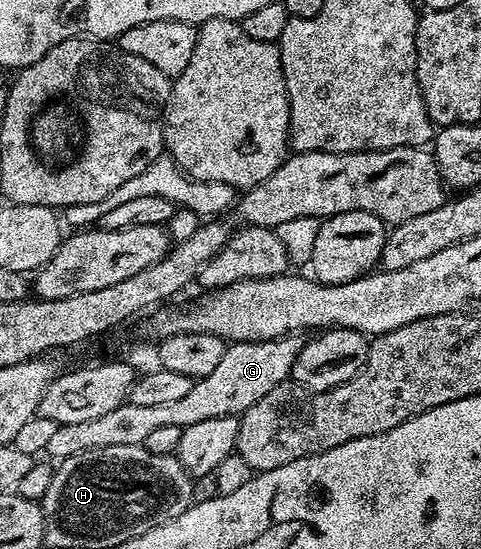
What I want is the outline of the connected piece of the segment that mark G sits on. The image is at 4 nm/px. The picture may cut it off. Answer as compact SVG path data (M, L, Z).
M302 333L286 334L280 338L270 338L264 342L231 342L225 356L221 356L221 364L209 372L209 376L194 379L189 388L189 396L176 400L170 404L161 404L155 407L133 404L130 400L122 402L113 412L105 412L105 416L97 416L94 420L84 420L77 424L59 426L53 432L45 451L46 457L51 460L62 460L69 456L81 456L81 452L89 452L97 448L121 448L122 446L141 446L145 436L150 436L156 428L173 428L174 426L188 426L198 424L201 420L213 420L213 416L238 416L244 414L261 396L273 392L277 384L291 378L291 369L301 352L305 341Z

